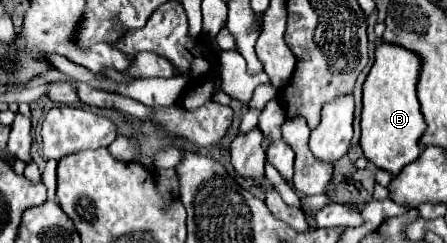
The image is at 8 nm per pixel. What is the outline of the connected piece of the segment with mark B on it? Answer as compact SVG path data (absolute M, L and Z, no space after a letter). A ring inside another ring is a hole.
M382 41L376 47L376 61L364 81L360 147L368 161L372 161L380 169L386 169L392 175L398 175L408 163L418 159L422 151L418 139L424 133L426 125L416 95L420 71L422 71L420 55L402 45Z

